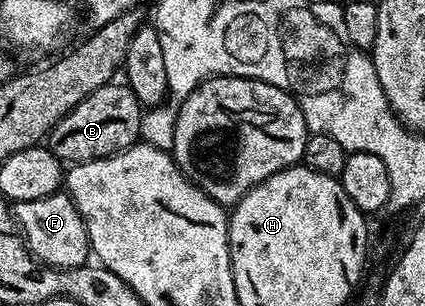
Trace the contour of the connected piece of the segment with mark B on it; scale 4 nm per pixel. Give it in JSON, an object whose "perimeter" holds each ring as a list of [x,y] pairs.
{"perimeter":[[[108,82],[102,85],[100,91],[90,93],[90,97],[86,97],[81,103],[74,105],[74,109],[70,109],[70,113],[66,113],[66,117],[62,117],[62,121],[58,121],[58,125],[54,125],[54,129],[46,140],[46,146],[49,151],[54,153],[56,159],[68,165],[89,163],[95,159],[105,159],[111,155],[117,155],[119,151],[125,151],[140,139],[141,114],[142,104],[138,101],[138,97],[134,97],[127,82]]]}

